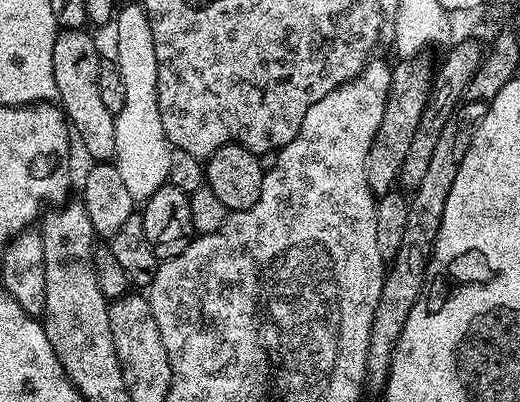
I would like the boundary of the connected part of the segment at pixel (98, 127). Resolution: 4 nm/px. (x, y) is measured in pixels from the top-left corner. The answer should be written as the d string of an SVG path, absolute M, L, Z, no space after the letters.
M61 29L55 39L55 55L51 55L51 67L55 75L59 108L69 122L72 132L81 140L85 153L97 163L109 163L115 155L115 116L107 111L99 96L99 67L103 54L97 50L93 37L85 29Z

